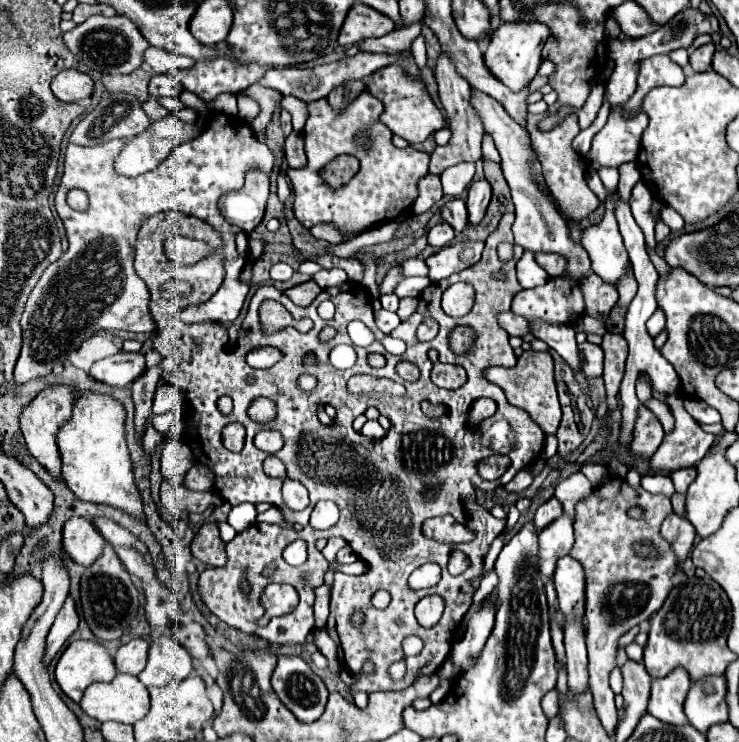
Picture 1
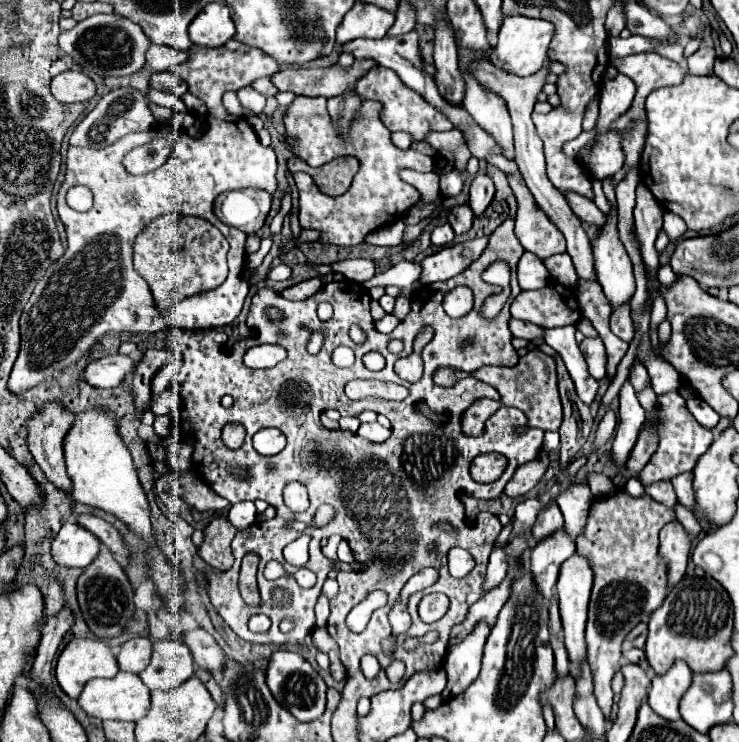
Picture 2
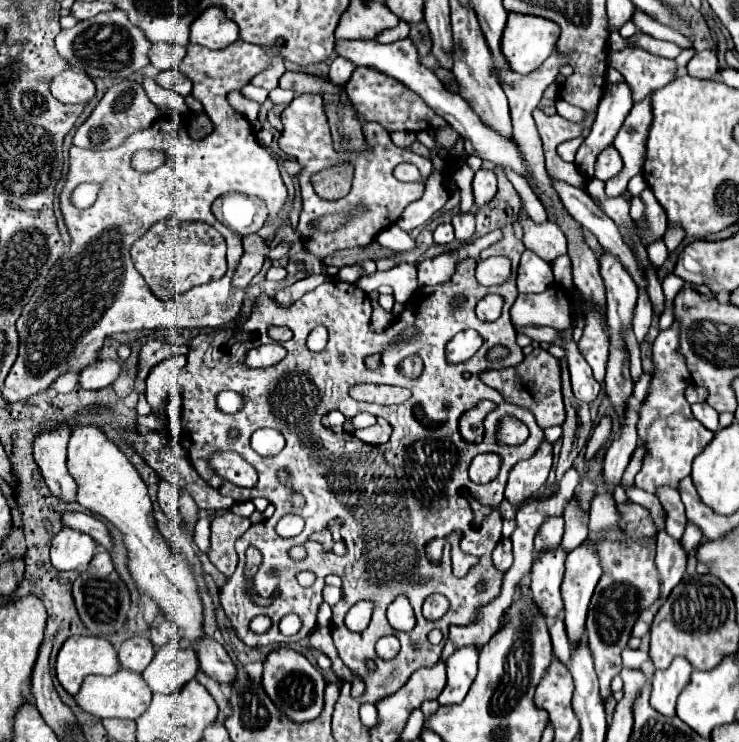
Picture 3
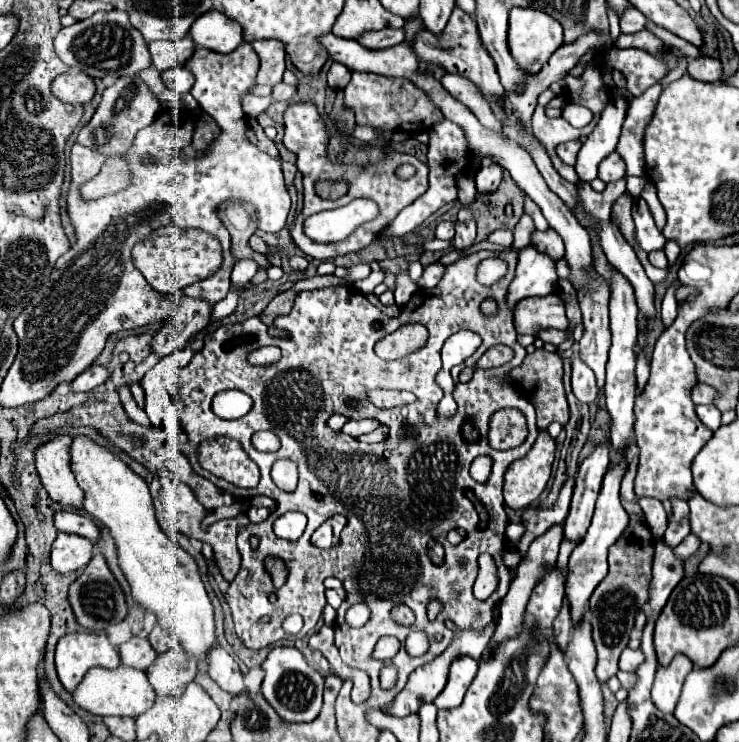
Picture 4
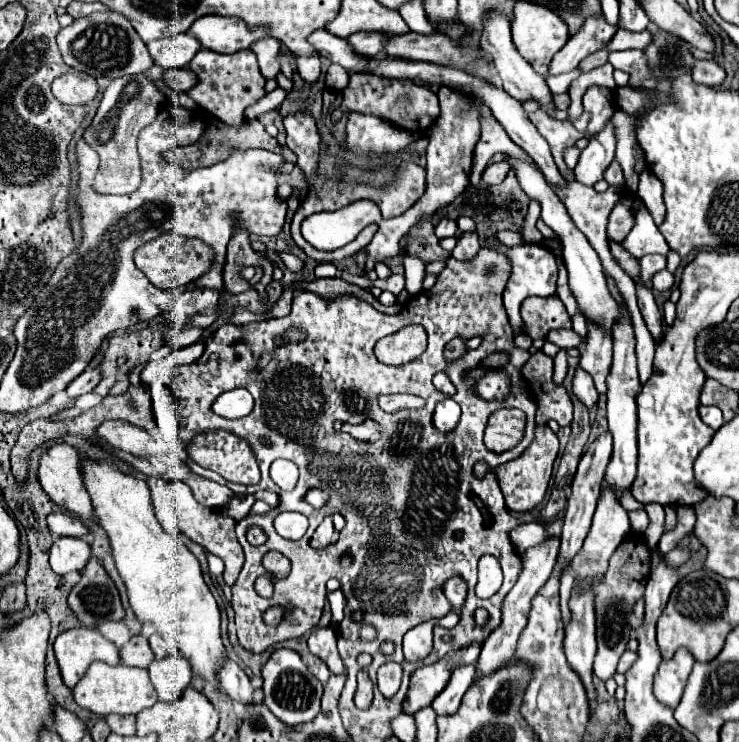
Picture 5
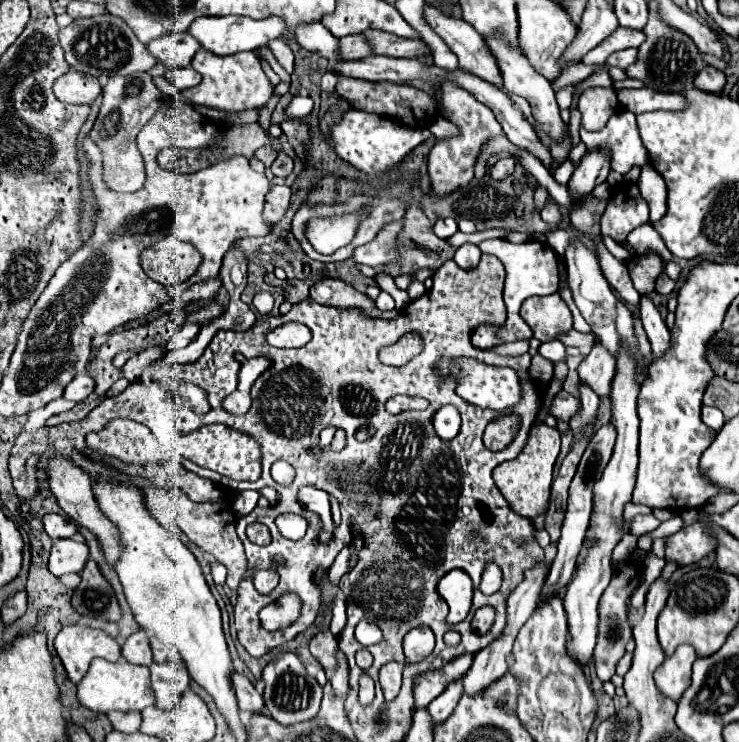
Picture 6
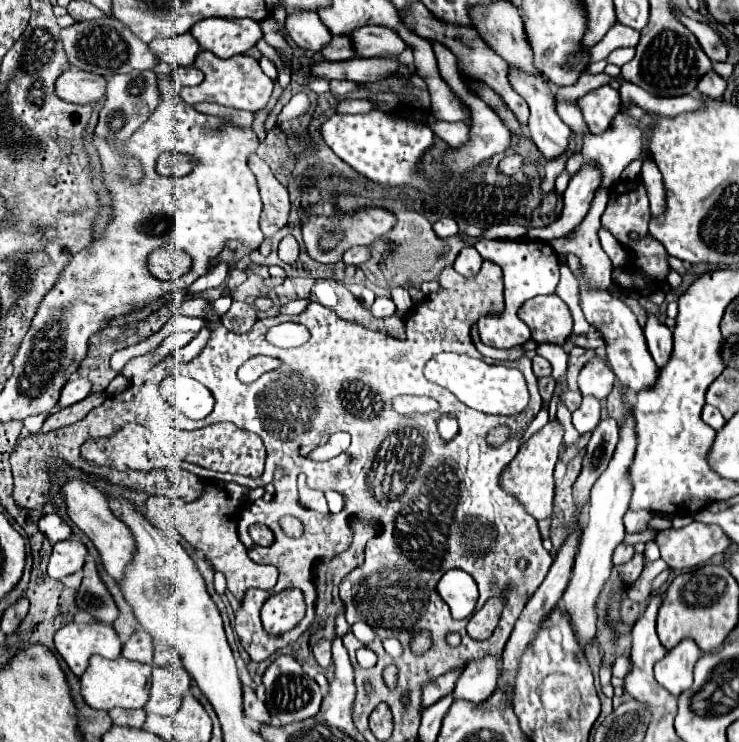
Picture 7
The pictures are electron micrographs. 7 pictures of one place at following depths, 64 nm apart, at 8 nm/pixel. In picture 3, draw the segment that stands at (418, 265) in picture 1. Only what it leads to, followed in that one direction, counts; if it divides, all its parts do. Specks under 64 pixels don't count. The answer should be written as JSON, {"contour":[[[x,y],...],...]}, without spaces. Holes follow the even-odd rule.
{"contour":[[[398,264],[396,268],[388,271],[376,270],[374,274],[370,276],[364,276],[356,282],[356,286],[360,290],[364,290],[366,294],[374,292],[378,286],[382,284],[388,284],[392,286],[394,290],[394,298],[396,302],[400,304],[406,304],[412,296],[412,292],[418,288],[418,282],[416,282],[416,266],[412,264]]]}

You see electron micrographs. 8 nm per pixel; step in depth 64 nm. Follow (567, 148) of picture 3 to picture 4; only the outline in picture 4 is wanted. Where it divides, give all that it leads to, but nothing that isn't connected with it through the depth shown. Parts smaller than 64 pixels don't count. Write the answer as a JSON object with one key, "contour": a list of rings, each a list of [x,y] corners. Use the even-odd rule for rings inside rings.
{"contour":[[[566,142],[566,144],[560,144],[558,146],[558,156],[566,162],[566,164],[570,164],[570,166],[574,166],[574,162],[576,162],[576,156],[578,156],[578,150],[580,150],[580,142]]]}

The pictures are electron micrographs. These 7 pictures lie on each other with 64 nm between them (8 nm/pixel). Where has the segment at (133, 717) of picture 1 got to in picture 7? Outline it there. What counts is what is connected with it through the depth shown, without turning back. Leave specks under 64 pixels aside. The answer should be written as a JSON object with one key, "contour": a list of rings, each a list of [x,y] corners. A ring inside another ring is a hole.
{"contour":[[[92,656],[86,672],[82,674],[82,696],[88,706],[98,710],[110,708],[142,708],[150,696],[150,674],[152,666],[142,662],[124,660],[124,656],[116,660],[108,660],[102,656]]]}

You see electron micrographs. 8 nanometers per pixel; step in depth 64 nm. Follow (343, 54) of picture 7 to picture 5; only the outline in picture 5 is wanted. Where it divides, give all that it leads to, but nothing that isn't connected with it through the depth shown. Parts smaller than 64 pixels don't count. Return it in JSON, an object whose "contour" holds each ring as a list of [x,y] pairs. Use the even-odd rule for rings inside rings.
{"contour":[[[358,32],[348,36],[348,44],[352,44],[352,50],[360,56],[372,58],[378,52],[382,52],[382,44],[388,36],[380,34],[380,32]]]}

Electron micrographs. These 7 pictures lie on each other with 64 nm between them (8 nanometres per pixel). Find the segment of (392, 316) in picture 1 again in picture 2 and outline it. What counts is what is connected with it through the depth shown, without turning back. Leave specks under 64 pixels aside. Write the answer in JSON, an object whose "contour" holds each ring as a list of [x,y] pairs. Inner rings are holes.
{"contour":[[[386,314],[381,320],[375,323],[376,329],[384,334],[390,333],[398,324],[400,320],[393,314]]]}

